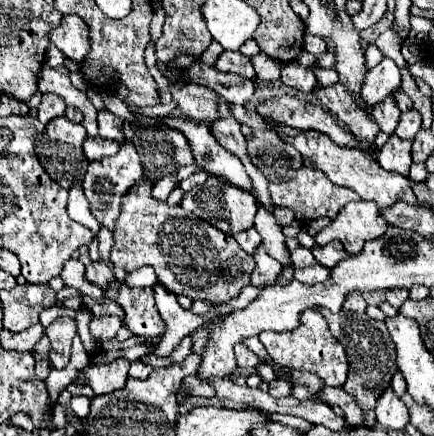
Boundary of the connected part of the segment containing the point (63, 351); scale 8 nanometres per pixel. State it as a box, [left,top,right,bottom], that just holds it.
[46,318,76,370]

